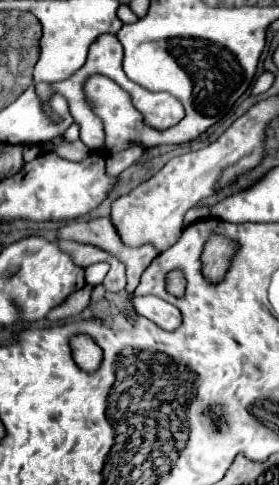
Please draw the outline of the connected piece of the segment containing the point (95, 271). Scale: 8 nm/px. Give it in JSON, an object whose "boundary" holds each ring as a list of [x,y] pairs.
{"boundary":[[[93,264],[93,266],[85,268],[85,280],[87,280],[87,284],[97,286],[97,284],[103,282],[107,270],[101,270],[101,268],[103,268],[103,264]]]}

